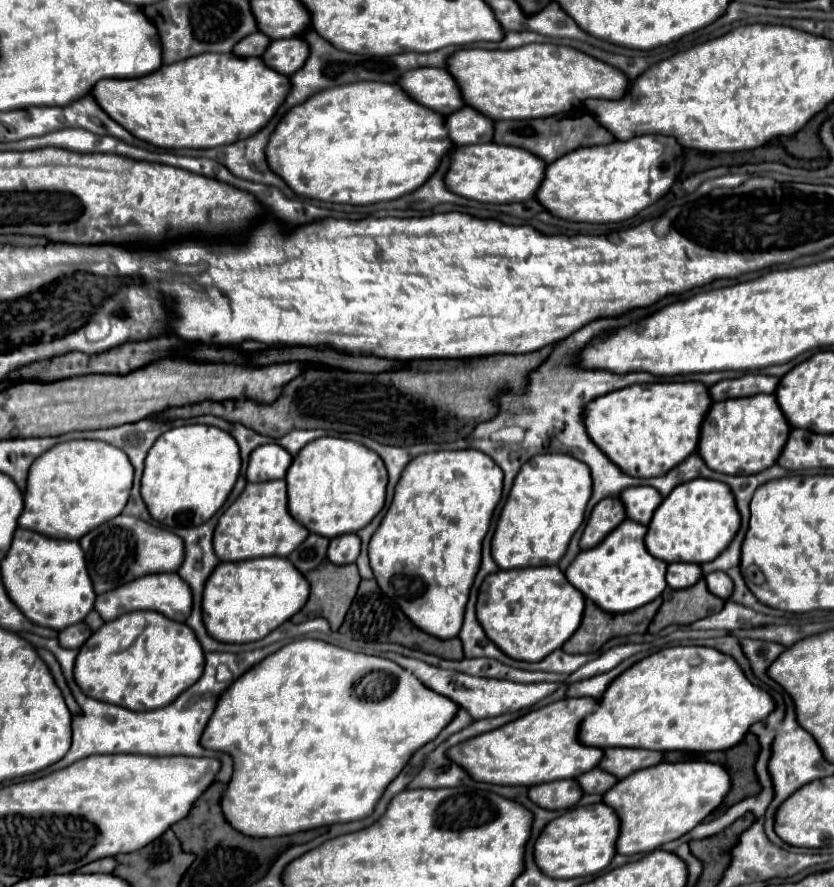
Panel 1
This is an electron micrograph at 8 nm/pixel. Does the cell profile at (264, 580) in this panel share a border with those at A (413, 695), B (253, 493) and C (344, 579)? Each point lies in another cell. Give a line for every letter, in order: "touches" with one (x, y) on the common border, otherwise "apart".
A: apart
B: touches (253, 558)
C: touches (308, 596)

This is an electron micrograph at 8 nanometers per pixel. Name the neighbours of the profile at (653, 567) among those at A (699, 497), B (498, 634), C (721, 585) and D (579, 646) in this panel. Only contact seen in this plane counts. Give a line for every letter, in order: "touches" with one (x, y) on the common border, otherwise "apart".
A: touches (649, 551)
B: touches (573, 586)
C: apart
D: touches (606, 611)

